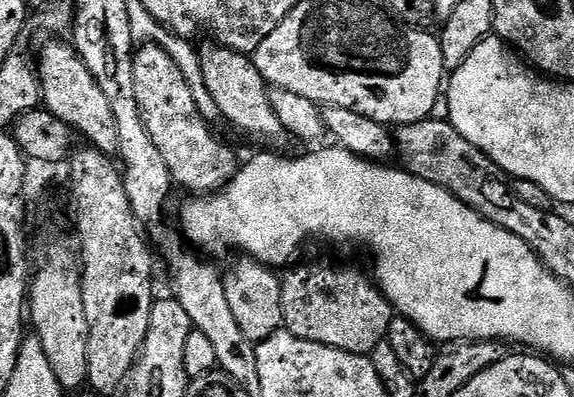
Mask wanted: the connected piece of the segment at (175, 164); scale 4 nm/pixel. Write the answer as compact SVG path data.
M145 43L135 48L132 72L134 97L138 97L142 125L146 125L146 133L150 133L158 153L162 153L166 169L170 169L172 174L173 184L192 191L188 193L220 191L236 175L236 155L222 140L216 139L210 131L208 120L201 117L194 93L174 57L170 57L170 53L158 43Z

